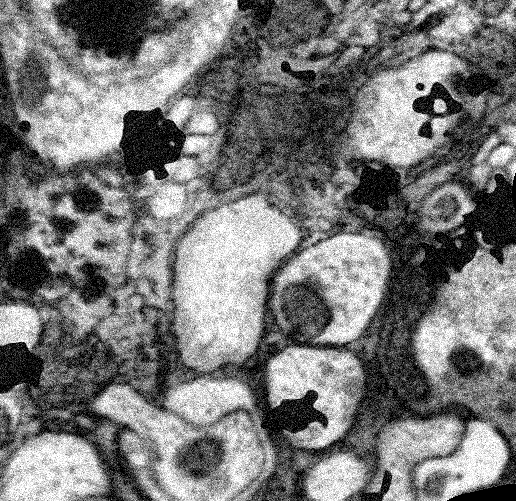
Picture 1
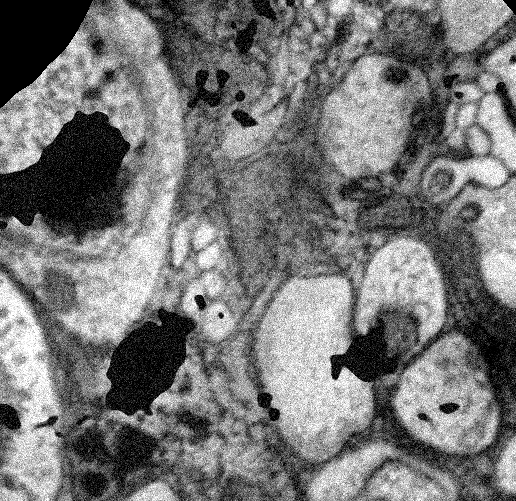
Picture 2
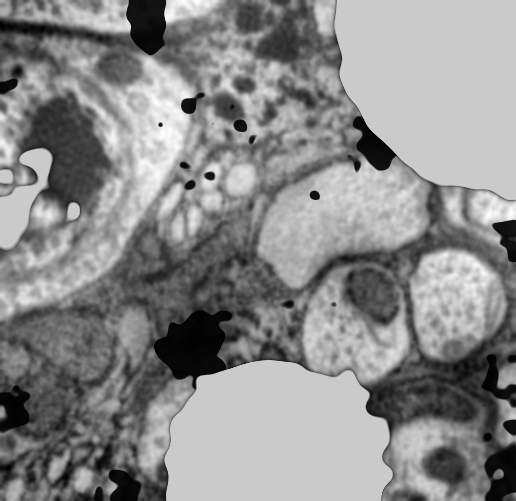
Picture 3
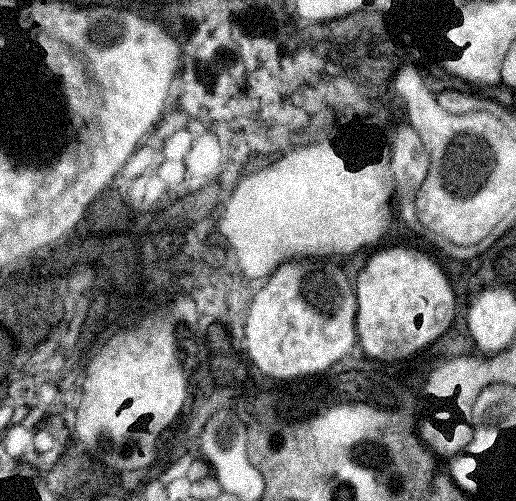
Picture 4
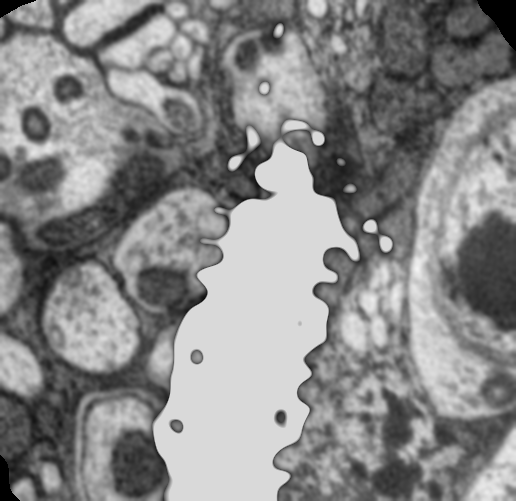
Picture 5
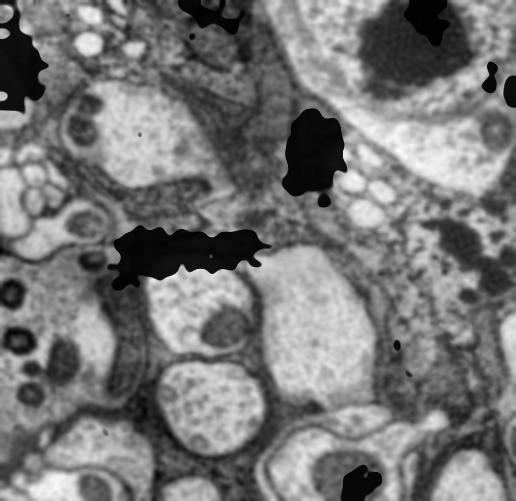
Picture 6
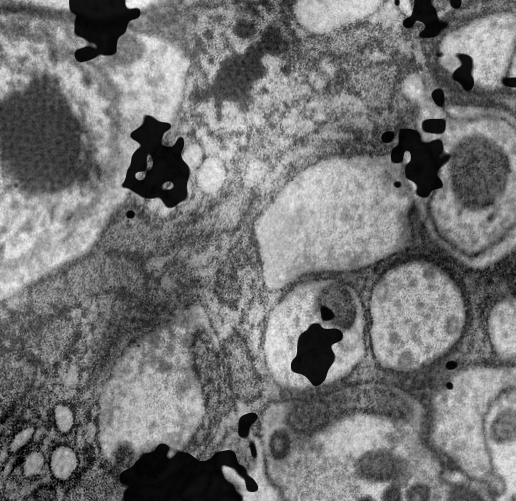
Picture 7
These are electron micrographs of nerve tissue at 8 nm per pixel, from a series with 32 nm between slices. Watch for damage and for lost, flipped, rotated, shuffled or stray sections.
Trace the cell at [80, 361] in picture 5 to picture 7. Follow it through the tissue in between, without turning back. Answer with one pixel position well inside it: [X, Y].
[413, 324]

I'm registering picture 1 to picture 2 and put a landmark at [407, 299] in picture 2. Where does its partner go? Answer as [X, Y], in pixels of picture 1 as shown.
[334, 294]

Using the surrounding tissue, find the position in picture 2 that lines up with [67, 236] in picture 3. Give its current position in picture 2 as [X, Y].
[137, 142]

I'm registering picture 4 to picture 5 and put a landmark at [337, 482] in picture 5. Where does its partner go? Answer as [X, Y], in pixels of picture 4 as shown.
[305, 52]

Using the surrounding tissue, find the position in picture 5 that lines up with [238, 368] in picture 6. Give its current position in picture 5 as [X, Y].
[135, 320]

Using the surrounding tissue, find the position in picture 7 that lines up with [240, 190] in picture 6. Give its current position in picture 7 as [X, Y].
[198, 301]

